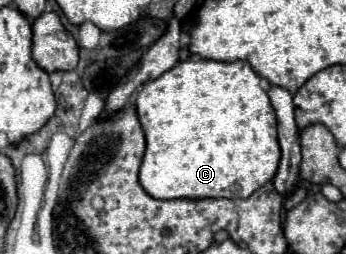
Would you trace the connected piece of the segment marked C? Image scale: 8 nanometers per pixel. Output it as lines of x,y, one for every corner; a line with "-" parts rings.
189,58
140,88
135,108
146,140
139,182
153,198
249,198
277,172
281,150
277,144
275,110
249,62

